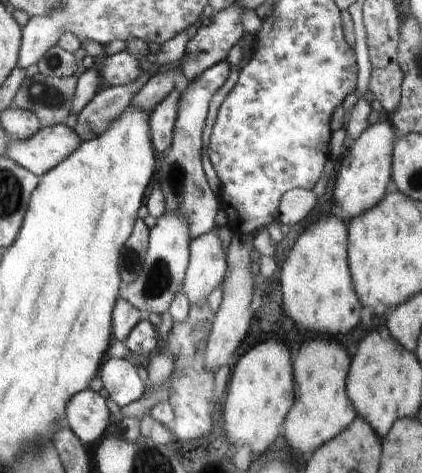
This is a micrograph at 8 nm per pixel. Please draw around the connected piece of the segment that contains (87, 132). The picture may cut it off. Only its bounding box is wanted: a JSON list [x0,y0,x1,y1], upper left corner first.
[74,70,151,140]

